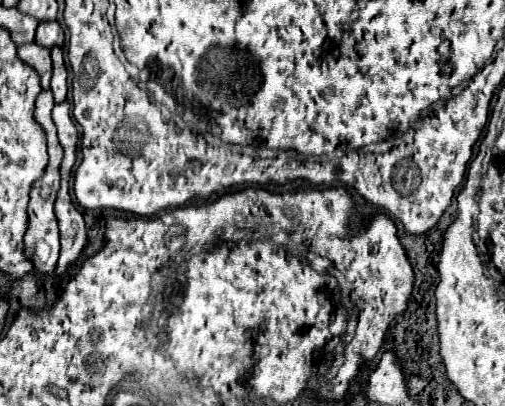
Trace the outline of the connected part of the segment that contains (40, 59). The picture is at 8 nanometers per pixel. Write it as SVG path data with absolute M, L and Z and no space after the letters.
M29 43L29 45L21 45L21 47L17 49L17 57L19 57L25 65L33 67L33 69L39 73L39 77L41 77L41 89L47 91L47 89L49 89L49 81L51 81L49 49L41 49L41 45Z

